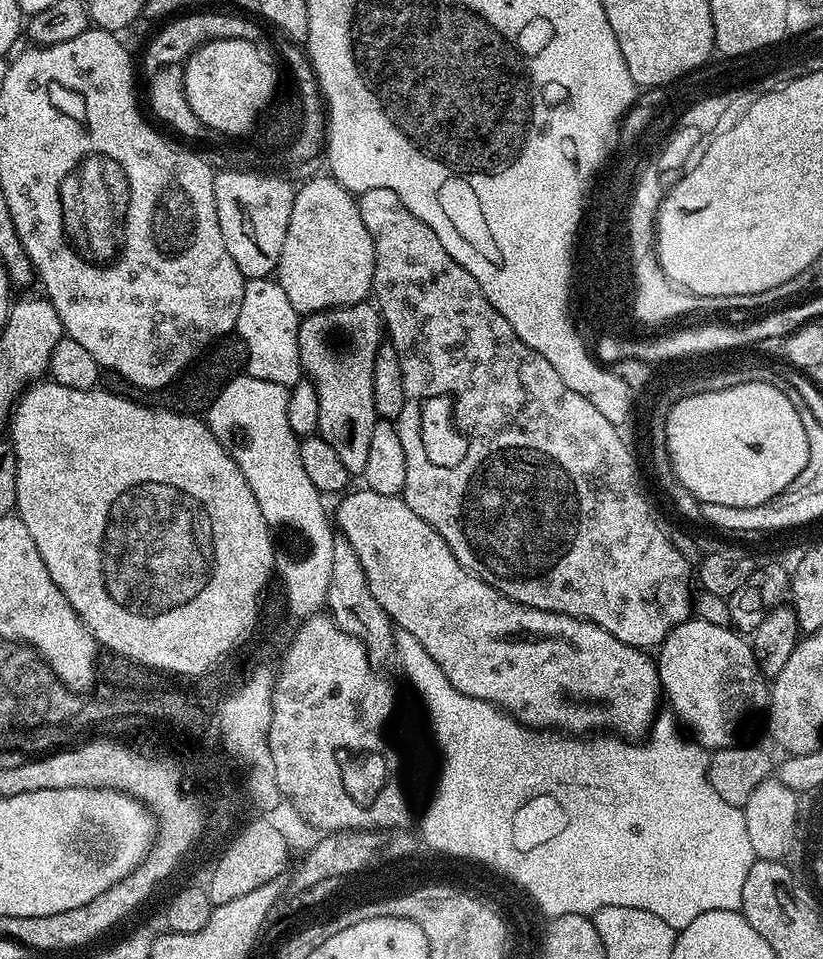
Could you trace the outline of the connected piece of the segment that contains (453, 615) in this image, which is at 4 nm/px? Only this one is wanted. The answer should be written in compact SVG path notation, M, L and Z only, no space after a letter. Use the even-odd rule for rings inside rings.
M367 486L361 487L361 492L351 492L341 495L339 497L339 500L341 499L340 505L337 506L336 512L334 508L335 527L348 539L350 546L358 546L358 550L364 550L366 546L372 546L372 542L390 542L390 540L416 542L414 558L424 562L426 580L432 580L432 594L434 594L432 598L436 602L440 600L438 604L448 604L448 606L440 606L440 608L450 608L450 610L428 610L428 618L416 618L414 634L418 634L418 638L422 638L422 644L428 646L426 654L434 662L438 662L442 674L446 674L446 678L450 678L450 686L462 690L462 694L470 694L470 698L478 698L496 705L497 708L502 709L509 716L513 716L517 722L525 724L533 730L555 730L561 734L596 734L603 730L605 733L633 742L647 737L652 730L652 721L658 715L656 703L662 700L660 675L656 669L656 661L647 651L635 648L618 638L614 638L614 634L602 630L602 626L598 626L592 620L585 620L579 616L558 614L550 610L538 610L525 604L519 604L517 600L511 600L508 596L503 596L498 590L494 590L486 582L479 580L477 576L467 573L462 565L454 564L454 558L450 558L452 551L446 550L444 539L430 525L422 522L422 518L418 518L418 514L414 514L414 510L410 510L410 506L400 496L383 496L377 492L372 492ZM422 542L430 542L430 544L434 544L434 548L424 548Z

